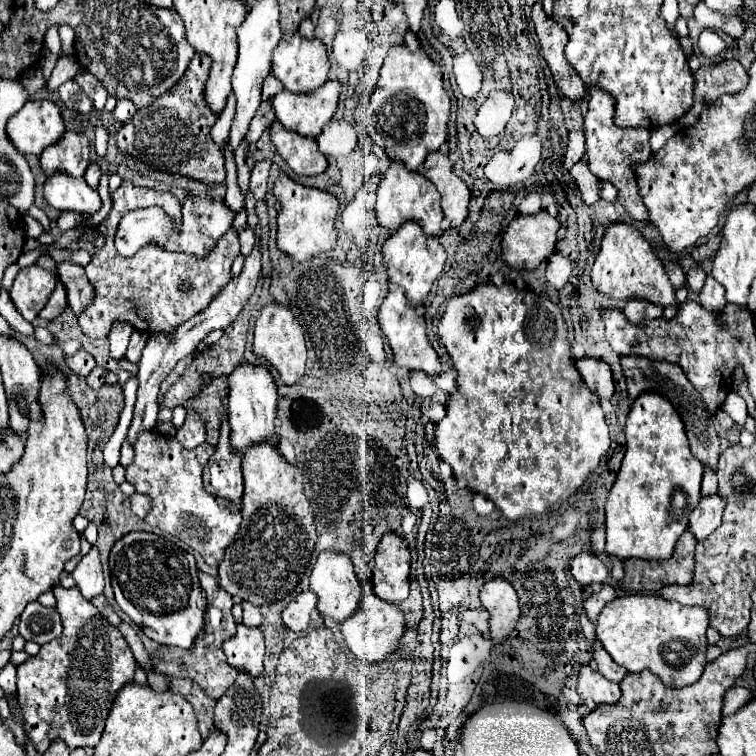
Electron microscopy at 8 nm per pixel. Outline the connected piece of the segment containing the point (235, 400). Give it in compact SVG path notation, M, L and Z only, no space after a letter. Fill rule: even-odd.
M240 364L228 376L230 394L228 394L228 422L230 422L230 446L232 452L244 454L254 444L272 442L276 438L274 418L276 418L276 384L266 368L256 368L250 364Z

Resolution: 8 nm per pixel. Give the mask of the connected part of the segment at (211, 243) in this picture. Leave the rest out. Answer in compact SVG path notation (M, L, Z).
M186 196L186 202L182 206L181 231L175 231L172 219L162 208L158 206L138 208L128 212L120 220L118 232L116 232L116 248L118 248L120 256L130 258L142 246L154 242L154 244L158 244L158 246L162 246L170 252L186 252L186 254L192 254L196 258L206 258L214 250L218 240L228 232L232 222L234 222L234 212L226 204L206 200L206 198L198 198L198 196Z

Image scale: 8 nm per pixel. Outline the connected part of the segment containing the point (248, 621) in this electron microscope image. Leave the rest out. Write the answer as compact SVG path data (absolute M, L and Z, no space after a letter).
M242 602L242 610L244 610L244 626L248 628L260 628L264 622L264 616L260 614L260 610L256 606L252 606L250 602Z

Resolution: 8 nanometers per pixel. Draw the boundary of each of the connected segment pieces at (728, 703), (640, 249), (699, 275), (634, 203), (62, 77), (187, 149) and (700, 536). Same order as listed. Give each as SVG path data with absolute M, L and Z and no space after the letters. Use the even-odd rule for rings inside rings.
M732 686L726 690L724 694L724 706L722 706L722 716L732 716L740 710L740 706L744 706L744 702L748 702L752 698L750 690L742 688L742 686Z
M612 224L606 230L590 276L594 288L614 300L646 300L660 308L680 306L660 258L654 254L652 246L634 228L626 224Z
M696 264L696 266L692 266L692 268L688 270L688 274L686 274L688 290L692 290L694 294L700 294L700 290L702 290L704 282L706 282L706 272L704 272L698 264Z
M590 90L590 102L588 102L588 114L584 116L584 136L586 136L586 162L594 176L604 178L612 182L618 188L618 202L626 208L630 218L650 224L648 210L644 210L644 204L640 202L640 196L636 194L636 184L632 182L632 166L636 162L642 162L652 152L650 148L650 130L645 128L621 128L612 122L614 114L614 102L610 94L604 94L602 90Z
M74 56L72 58L60 58L58 66L52 70L52 76L50 76L48 84L46 84L46 90L56 92L58 86L72 80L76 76L76 72L78 72L78 62L76 62Z
M196 54L184 76L172 86L172 90L156 98L150 108L138 110L134 118L120 128L116 136L118 150L128 156L140 158L140 162L144 162L152 170L186 176L204 182L206 186L222 184L226 180L224 154L210 138L210 126L216 122L218 116L214 116L204 102L206 80L208 58L204 58L204 54Z
M718 494L700 498L696 510L690 516L688 530L694 534L696 540L704 540L722 524L722 512L724 512L724 500Z

